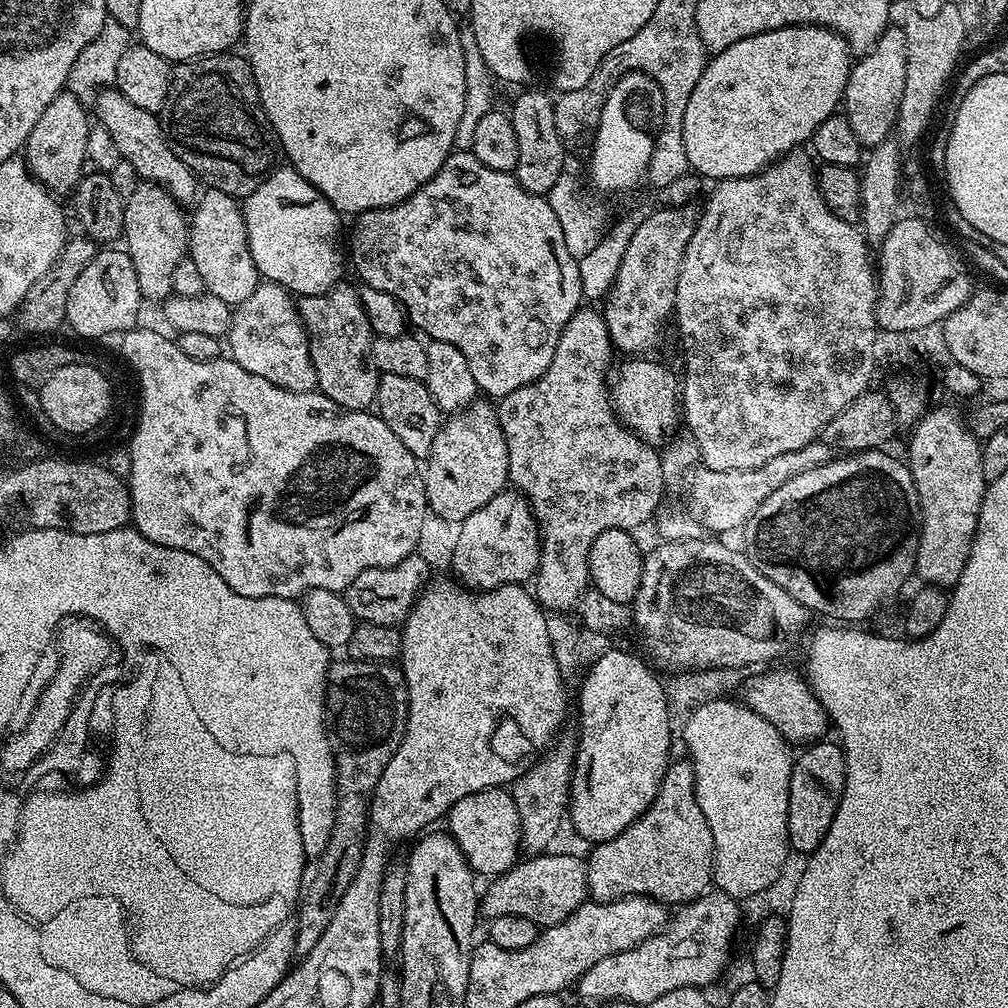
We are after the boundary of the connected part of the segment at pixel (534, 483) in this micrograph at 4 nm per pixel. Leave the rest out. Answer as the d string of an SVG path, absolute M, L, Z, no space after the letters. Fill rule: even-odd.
M581 306L566 322L565 329L560 332L558 346L554 350L554 358L550 362L550 366L546 366L546 370L534 382L501 396L498 400L500 425L508 447L508 479L511 487L527 498L532 512L536 515L536 523L540 525L540 565L534 577L534 585L536 584L534 595L540 607L549 613L571 613L575 609L576 603L580 601L580 596L589 591L590 546L594 546L594 540L598 538L598 534L615 528L637 530L636 528L642 527L652 515L654 515L653 517L657 515L656 507L659 506L660 499L666 492L660 460L661 453L653 445L646 443L637 432L633 432L623 420L618 418L610 395L610 369L613 367L612 352L614 353L614 345L610 338L610 330L606 330L603 311L596 309L595 312L592 308Z

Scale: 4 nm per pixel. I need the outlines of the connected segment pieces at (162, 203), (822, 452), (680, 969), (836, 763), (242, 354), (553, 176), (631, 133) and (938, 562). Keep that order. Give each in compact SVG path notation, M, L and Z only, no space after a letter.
M142 182L134 194L124 201L123 247L130 262L134 262L134 274L138 274L138 290L145 301L163 302L173 295L174 269L189 255L189 217L185 209L160 184Z
M813 442L802 446L802 450L794 450L790 454L778 454L778 458L770 458L770 462L766 462L761 468L747 468L731 472L704 468L697 471L691 481L692 493L688 496L687 511L701 529L709 528L712 531L709 533L712 534L732 532L735 528L736 531L743 529L754 514L754 510L758 510L758 506L762 506L762 502L766 502L766 498L770 498L770 494L774 494L774 490L778 490L782 482L814 466L822 466L833 458L833 445Z
M719 890L683 905L680 912L669 919L658 934L646 938L636 948L610 954L595 966L590 966L578 982L578 989L588 1000L628 1000L630 1003L652 1003L656 998L679 987L703 989L724 972L728 955L732 952L732 939L740 924L741 905Z
M828 738L813 742L803 749L804 752L795 757L790 774L790 794L788 795L788 843L791 851L811 854L828 837L830 822L834 822L834 814L838 814L838 806L842 802L842 794L846 786L846 762L844 750L839 743L828 741Z
M261 282L246 298L246 302L235 305L232 314L232 326L228 329L226 337L226 348L230 351L231 359L235 360L238 366L250 370L250 374L258 374L258 378L266 378L286 390L295 392L310 392L316 388L316 371L310 358L310 346L308 335L304 329L304 323L300 317L298 300L293 293L281 284Z
M524 92L510 107L514 122L514 134L518 137L518 166L514 175L527 192L544 196L566 172L564 147L566 141L560 135L554 118L554 100L544 92Z
M626 72L608 89L608 96L595 125L596 141L592 144L592 157L588 160L588 176L600 192L628 192L645 179L652 157L654 137L658 131L658 118L664 114L664 95L655 80L646 72Z
M944 404L941 408L925 411L924 415L916 421L914 427L911 429L912 437L908 440L908 456L906 455L906 463L912 477L914 478L914 486L918 490L918 498L920 499L920 545L916 551L916 571L917 577L921 576L923 583L928 586L935 586L945 590L951 589L958 582L958 578L962 574L962 570L966 566L966 562L970 558L970 550L972 543L976 537L976 527L978 526L978 518L980 517L980 507L984 501L984 490L986 481L982 474L982 442L973 434L971 427L960 417L960 412L956 408L951 408L950 405Z

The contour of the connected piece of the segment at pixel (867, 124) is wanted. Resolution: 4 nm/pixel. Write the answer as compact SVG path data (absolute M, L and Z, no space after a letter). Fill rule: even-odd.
M889 26L876 41L873 48L868 49L853 63L852 72L848 75L844 99L842 101L842 115L850 122L854 136L865 149L871 150L877 144L884 143L893 135L898 118L898 110L902 106L902 90L906 90L906 62L908 61L908 39L903 27Z

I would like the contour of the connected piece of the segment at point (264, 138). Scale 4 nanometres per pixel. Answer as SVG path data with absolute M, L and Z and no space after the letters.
M218 52L215 56L197 58L187 62L180 62L175 65L174 71L171 73L170 83L168 86L168 102L166 105L166 135L168 137L168 144L174 150L174 154L178 154L178 158L182 158L182 162L186 162L186 166L190 166L190 170L193 174L196 175L197 181L199 181L201 185L207 186L208 188L217 188L218 190L222 190L226 194L230 194L231 196L235 196L237 198L247 198L247 196L250 195L251 192L253 192L254 190L258 190L258 186L264 183L264 179L267 178L269 172L271 172L273 168L277 167L278 160L276 160L276 152L278 156L278 141L276 138L276 131L274 131L274 129L272 128L270 118L267 116L266 113L264 113L264 107L260 104L260 95L258 94L258 86L254 82L254 74L252 73L252 67L249 66L247 59L245 59L243 55L232 55L236 54L229 54L228 52Z

